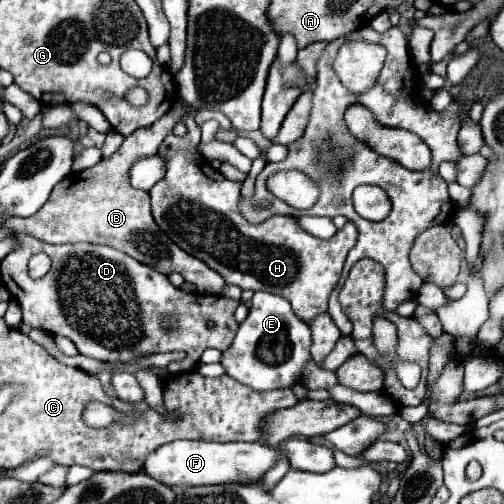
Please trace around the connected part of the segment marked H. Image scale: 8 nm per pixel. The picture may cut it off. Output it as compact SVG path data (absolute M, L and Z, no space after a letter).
M182 102L182 106L186 108L188 114L180 122L188 128L188 134L182 138L166 136L160 150L170 150L168 152L168 172L150 190L152 216L154 216L156 224L160 226L160 230L166 232L170 236L170 240L174 244L178 244L184 252L192 254L194 258L206 262L212 270L216 270L226 280L226 284L240 286L242 290L254 290L254 292L264 290L270 294L278 294L292 304L294 314L298 314L298 318L302 318L302 320L312 320L316 316L326 314L330 292L336 288L340 274L342 274L344 260L354 246L354 238L356 238L354 224L348 222L332 238L322 240L322 238L314 238L312 234L300 230L296 220L288 218L288 216L272 216L260 224L248 222L240 212L242 182L232 182L232 180L224 178L216 168L206 170L208 162L204 162L204 170L202 170L202 156L198 156L198 152L196 152L196 144L200 142L200 128L194 122L196 110L188 108L184 102Z

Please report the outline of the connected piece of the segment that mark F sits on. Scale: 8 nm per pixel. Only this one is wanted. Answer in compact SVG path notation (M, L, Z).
M174 440L154 450L144 464L144 472L166 486L204 486L224 482L254 482L270 470L278 460L278 448L264 446L260 442L198 442L198 440Z

